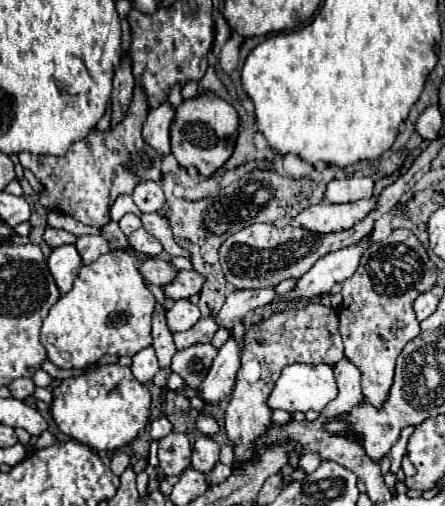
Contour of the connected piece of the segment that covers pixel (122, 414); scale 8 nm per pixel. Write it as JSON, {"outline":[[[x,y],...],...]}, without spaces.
{"outline":[[[90,365],[78,377],[60,379],[52,389],[50,413],[58,429],[96,451],[116,451],[132,443],[150,415],[150,391],[124,365]]]}

